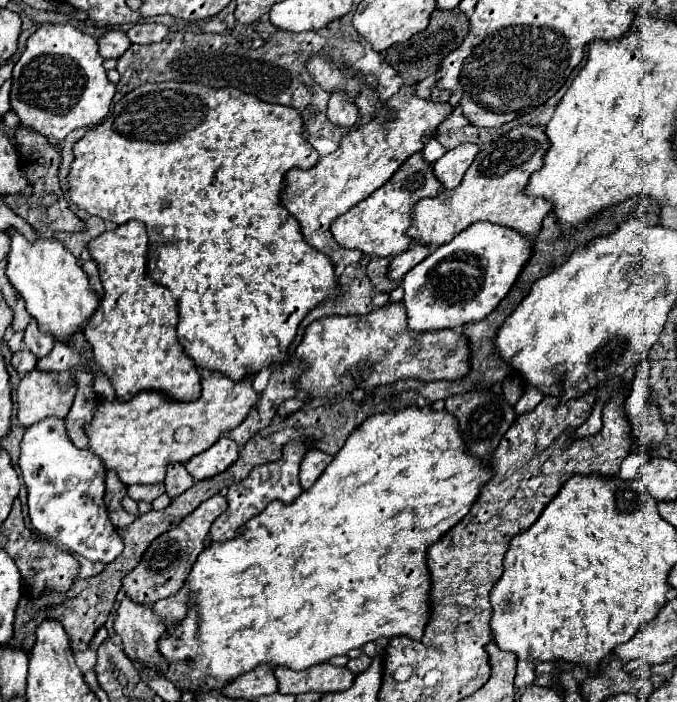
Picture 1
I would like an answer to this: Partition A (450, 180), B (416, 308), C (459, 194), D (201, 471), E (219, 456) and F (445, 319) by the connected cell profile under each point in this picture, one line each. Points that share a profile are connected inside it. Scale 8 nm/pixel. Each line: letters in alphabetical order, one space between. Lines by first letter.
A
B F
C
D E

